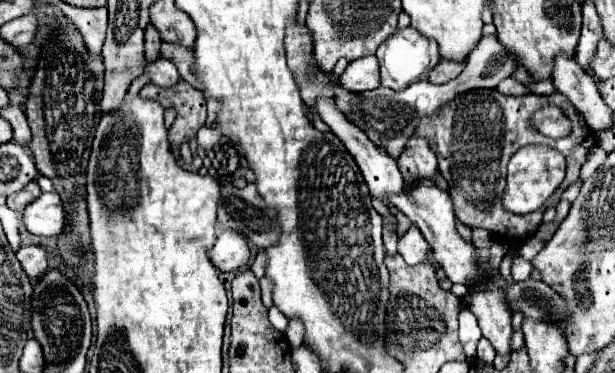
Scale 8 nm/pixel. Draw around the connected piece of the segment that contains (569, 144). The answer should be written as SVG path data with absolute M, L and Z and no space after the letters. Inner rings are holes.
M490 88L458 94L448 106L442 106L430 118L424 118L416 128L416 136L426 138L430 148L438 156L438 168L444 180L448 182L448 192L452 194L458 220L472 230L482 228L496 236L504 236L510 242L512 240L526 242L528 238L532 238L538 232L538 226L542 224L542 216L546 210L544 206L528 216L516 216L504 210L502 194L504 194L504 180L506 180L506 164L512 158L512 154L528 144L554 146L558 152L564 154L568 164L566 178L564 178L564 188L566 188L578 178L580 166L586 162L588 148L594 142L592 134L578 124L578 114L574 106L560 92L552 96L536 96L536 94L504 96L498 90L490 90ZM550 104L562 108L564 114L570 118L572 132L568 138L558 138L558 140L546 138L544 134L536 132L536 128L530 124L532 114L538 108Z

